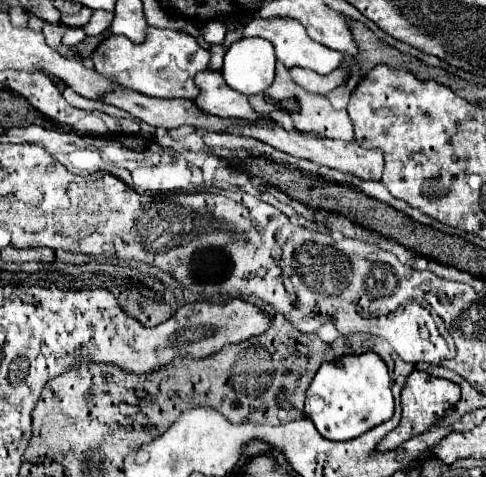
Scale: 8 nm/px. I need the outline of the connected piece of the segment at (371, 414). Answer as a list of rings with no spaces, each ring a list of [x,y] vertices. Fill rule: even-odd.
[[[377,353],[343,355],[341,359],[323,363],[307,389],[305,415],[315,423],[317,431],[331,441],[355,439],[371,427],[391,419],[393,393],[387,365]]]

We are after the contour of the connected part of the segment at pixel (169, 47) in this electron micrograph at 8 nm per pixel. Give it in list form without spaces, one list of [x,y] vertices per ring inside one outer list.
[[[149,27],[145,43],[129,43],[129,39],[121,35],[111,35],[95,49],[91,59],[95,63],[97,73],[111,77],[123,87],[135,89],[147,97],[195,99],[199,89],[193,83],[193,75],[207,67],[211,51],[201,47],[199,41],[185,31]]]

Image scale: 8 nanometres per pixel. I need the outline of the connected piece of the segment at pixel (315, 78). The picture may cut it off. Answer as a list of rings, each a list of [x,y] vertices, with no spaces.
[[[291,67],[291,69],[289,69],[289,75],[291,75],[291,79],[293,79],[297,85],[301,85],[305,91],[327,95],[329,91],[333,91],[335,87],[339,87],[339,85],[345,81],[345,75],[347,75],[347,73],[343,73],[343,71],[333,71],[331,75],[317,75],[317,73],[307,71],[307,69]]]

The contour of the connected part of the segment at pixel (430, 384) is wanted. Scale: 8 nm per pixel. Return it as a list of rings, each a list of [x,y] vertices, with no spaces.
[[[413,371],[413,373],[409,375],[409,387],[403,387],[403,391],[401,391],[401,401],[405,401],[401,423],[399,423],[389,435],[385,435],[385,439],[381,439],[381,445],[377,445],[377,451],[391,451],[391,449],[397,449],[397,447],[399,447],[403,441],[407,441],[409,437],[427,431],[429,427],[433,427],[433,425],[443,417],[443,413],[445,413],[447,409],[455,407],[459,399],[461,399],[461,389],[459,389],[453,381],[437,379],[437,377],[431,377],[431,375],[427,375],[427,373]]]

